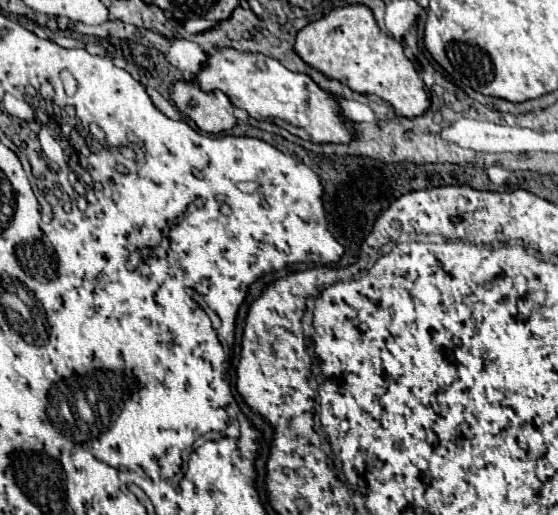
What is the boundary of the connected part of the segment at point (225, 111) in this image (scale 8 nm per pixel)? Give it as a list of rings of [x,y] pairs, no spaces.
[[[175,83],[171,99],[201,131],[223,133],[235,127],[233,105],[221,91],[203,91],[197,83]]]

